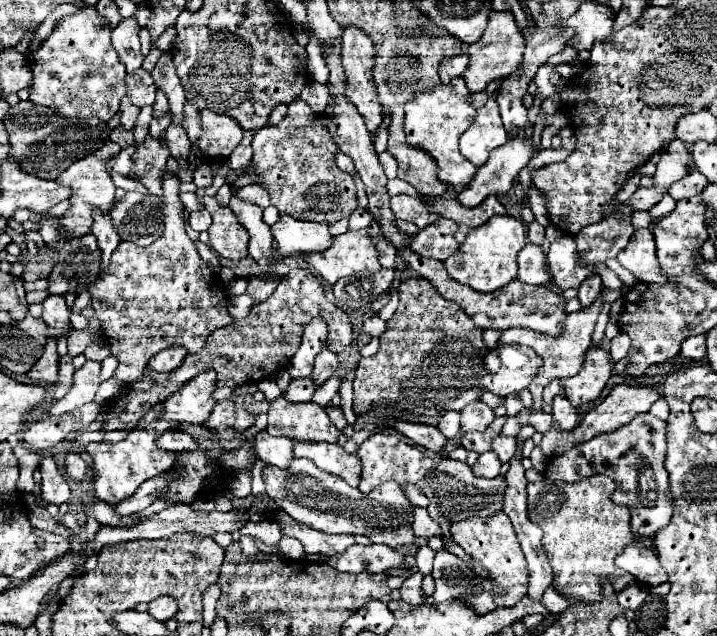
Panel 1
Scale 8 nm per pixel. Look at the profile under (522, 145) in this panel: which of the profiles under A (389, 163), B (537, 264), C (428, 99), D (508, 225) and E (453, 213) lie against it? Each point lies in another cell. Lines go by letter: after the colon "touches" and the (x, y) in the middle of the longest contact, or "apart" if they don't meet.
A: apart
B: apart
C: touches (473, 178)
D: apart
E: touches (476, 206)

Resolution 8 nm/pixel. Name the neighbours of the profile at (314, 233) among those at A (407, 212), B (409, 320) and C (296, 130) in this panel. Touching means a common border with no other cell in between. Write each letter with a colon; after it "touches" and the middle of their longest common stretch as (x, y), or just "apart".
A: apart
B: apart
C: touches (305, 220)

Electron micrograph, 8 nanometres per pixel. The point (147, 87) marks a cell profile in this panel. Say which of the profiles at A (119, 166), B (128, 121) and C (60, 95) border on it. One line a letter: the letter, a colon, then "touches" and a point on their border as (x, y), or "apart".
A: apart
B: touches (132, 102)
C: touches (126, 84)

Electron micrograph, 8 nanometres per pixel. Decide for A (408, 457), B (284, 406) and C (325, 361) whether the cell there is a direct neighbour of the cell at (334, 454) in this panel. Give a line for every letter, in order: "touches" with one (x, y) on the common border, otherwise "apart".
A: touches (360, 469)
B: touches (314, 441)
C: apart

